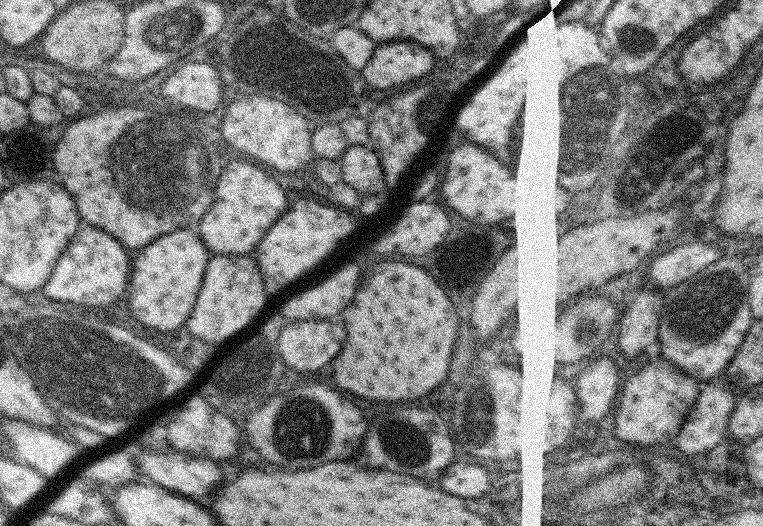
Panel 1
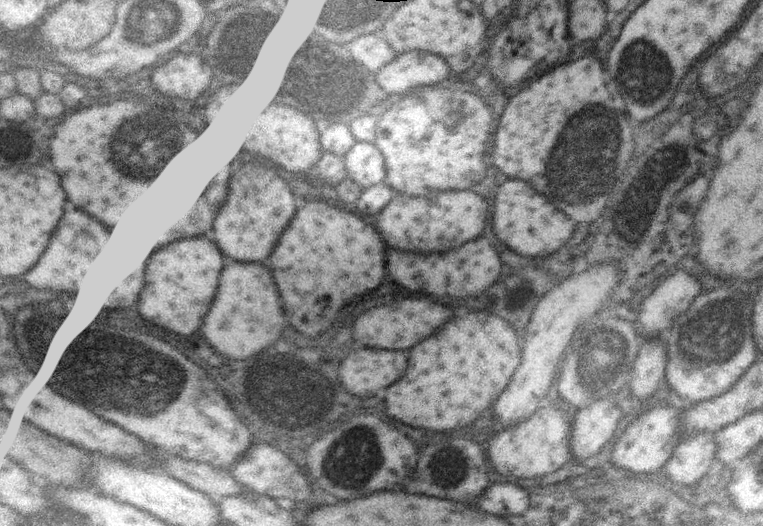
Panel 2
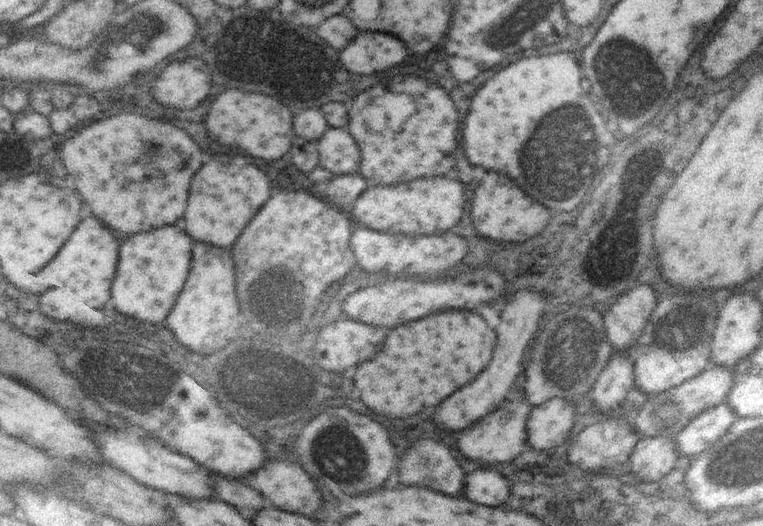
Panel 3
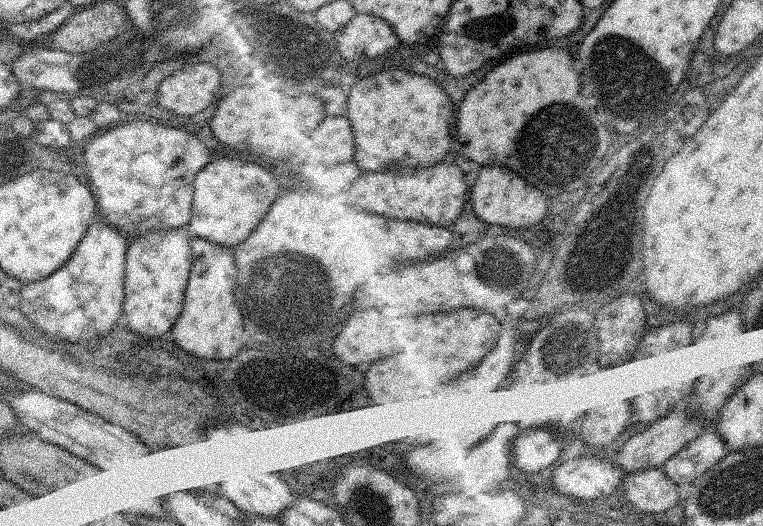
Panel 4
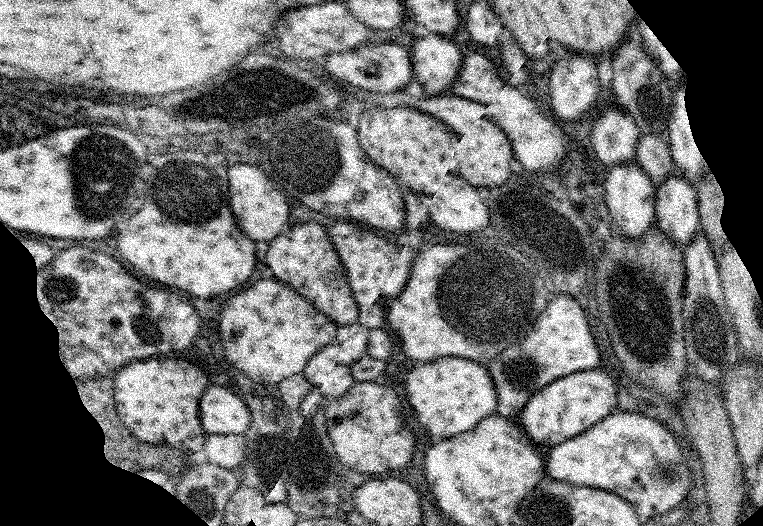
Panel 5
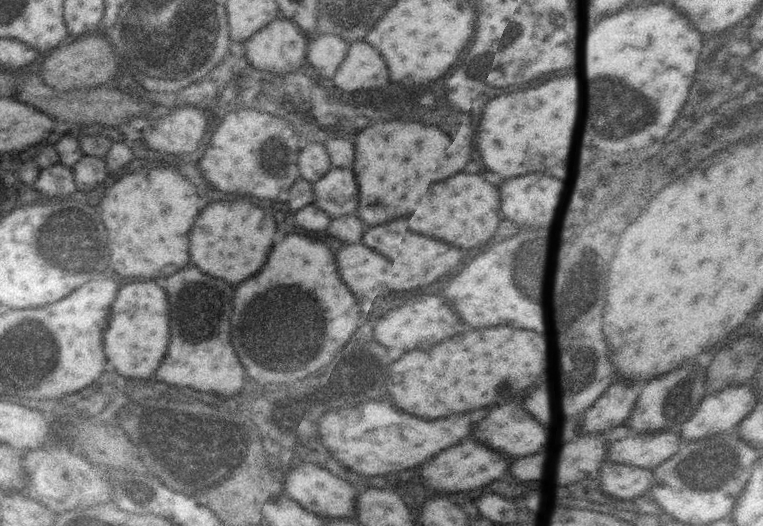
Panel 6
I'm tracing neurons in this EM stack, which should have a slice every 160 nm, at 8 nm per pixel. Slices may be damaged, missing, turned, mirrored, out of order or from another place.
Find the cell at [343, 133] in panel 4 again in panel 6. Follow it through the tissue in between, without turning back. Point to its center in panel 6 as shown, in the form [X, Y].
[335, 194]

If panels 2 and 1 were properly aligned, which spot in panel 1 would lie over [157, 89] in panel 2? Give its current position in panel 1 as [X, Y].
[165, 107]

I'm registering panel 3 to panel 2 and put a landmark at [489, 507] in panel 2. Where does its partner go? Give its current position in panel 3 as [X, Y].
[464, 490]

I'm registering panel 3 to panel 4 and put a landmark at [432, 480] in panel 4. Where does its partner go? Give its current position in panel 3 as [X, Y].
[412, 450]

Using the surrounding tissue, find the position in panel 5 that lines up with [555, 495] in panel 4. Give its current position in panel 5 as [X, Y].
[437, 0]

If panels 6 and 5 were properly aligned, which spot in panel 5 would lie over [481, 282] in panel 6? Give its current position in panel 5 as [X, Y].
[352, 196]

